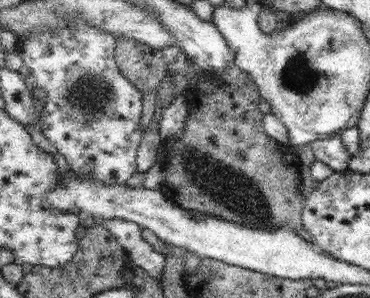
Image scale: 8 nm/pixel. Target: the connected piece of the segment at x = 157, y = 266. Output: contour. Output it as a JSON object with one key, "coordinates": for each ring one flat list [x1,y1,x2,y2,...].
{"coordinates":[[111,220,107,222,111,233,117,235,121,245,127,249,132,262,143,268,148,274,160,278,163,268,163,257,153,246,143,238,142,228,136,222,127,220]]}

